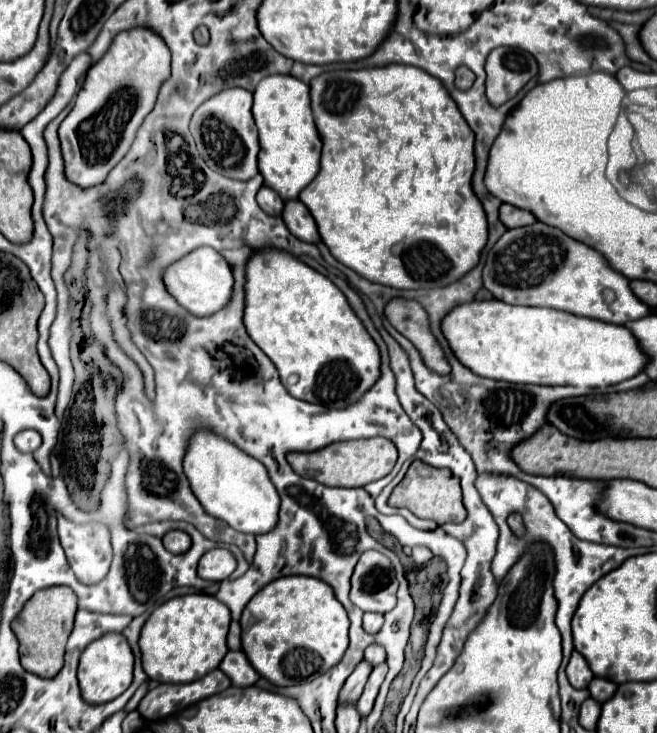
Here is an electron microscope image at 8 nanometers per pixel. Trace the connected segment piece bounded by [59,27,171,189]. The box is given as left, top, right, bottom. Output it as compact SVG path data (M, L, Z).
M143 27L119 33L103 59L87 71L75 105L59 127L65 177L73 185L81 189L101 185L129 151L137 129L155 105L161 81L169 79L171 55L163 43Z

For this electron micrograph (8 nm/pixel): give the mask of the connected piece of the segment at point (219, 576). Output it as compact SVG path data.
M217 547L207 551L199 561L199 577L207 581L223 581L237 567L237 559L229 549Z

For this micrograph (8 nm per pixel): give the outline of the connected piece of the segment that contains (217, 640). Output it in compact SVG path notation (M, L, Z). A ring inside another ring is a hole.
M195 593L173 597L159 605L141 631L141 663L151 681L157 683L191 683L217 669L227 649L227 631L231 613L225 603L213 595Z

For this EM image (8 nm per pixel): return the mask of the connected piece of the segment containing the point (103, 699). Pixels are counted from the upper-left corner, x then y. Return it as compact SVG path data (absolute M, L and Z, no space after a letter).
M105 633L105 637L95 639L81 653L79 661L79 685L81 695L87 703L107 703L119 697L133 681L133 651L123 633Z

